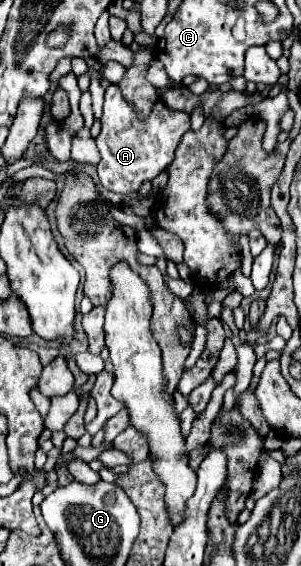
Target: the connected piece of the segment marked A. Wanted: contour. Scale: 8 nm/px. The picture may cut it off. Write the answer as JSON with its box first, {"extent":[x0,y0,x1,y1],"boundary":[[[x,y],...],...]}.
{"extent":[96,86,190,194],"boundary":[[[118,86],[106,88],[104,114],[100,122],[102,132],[96,138],[98,150],[102,154],[102,160],[98,164],[98,178],[106,190],[118,194],[138,192],[146,180],[154,180],[160,172],[164,172],[174,160],[174,150],[180,144],[184,132],[190,130],[190,114],[172,110],[166,104],[164,114],[156,116],[156,122],[142,122],[132,104],[124,100]]]}

